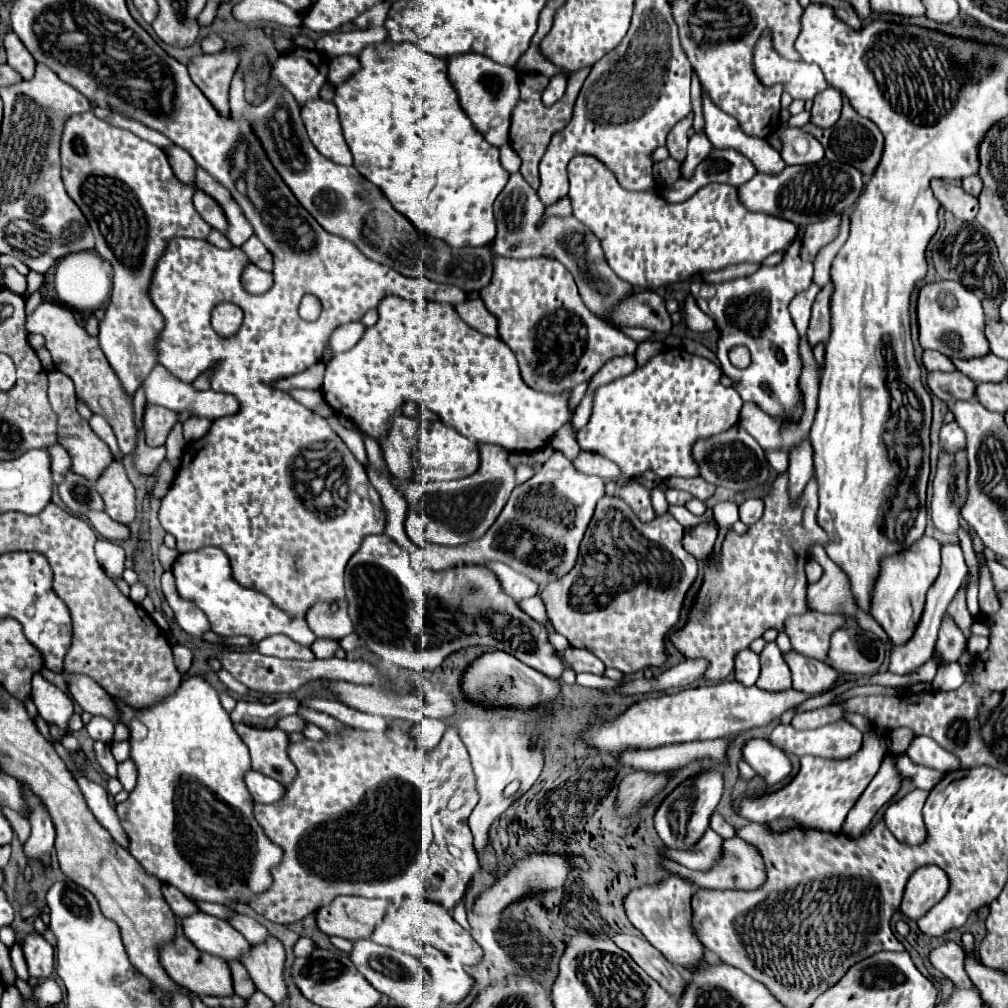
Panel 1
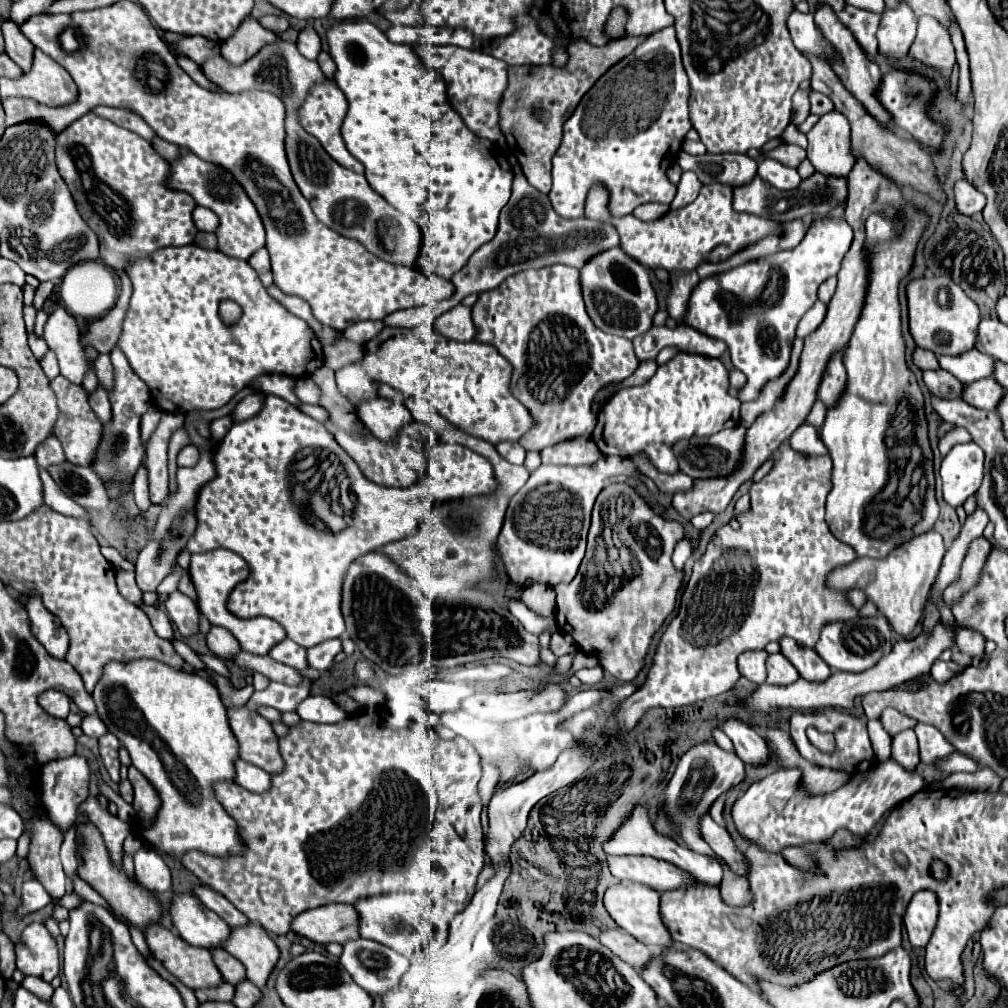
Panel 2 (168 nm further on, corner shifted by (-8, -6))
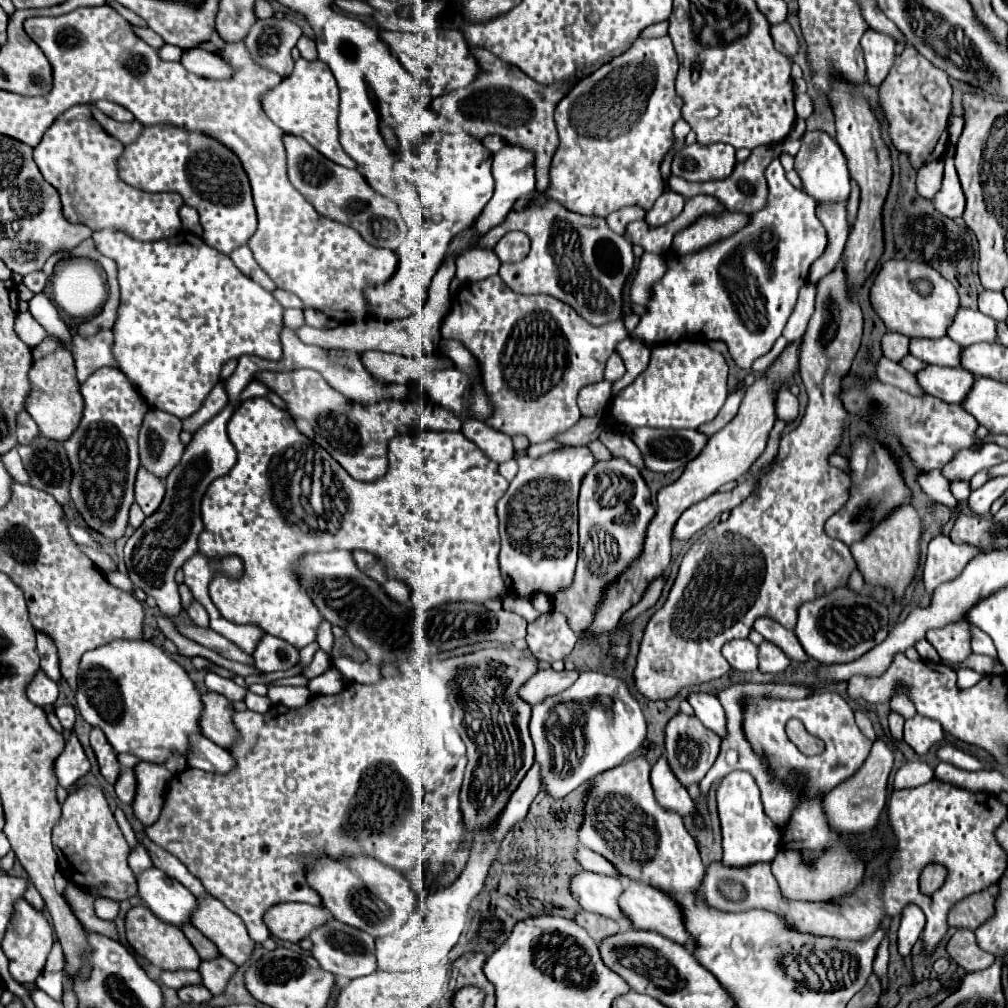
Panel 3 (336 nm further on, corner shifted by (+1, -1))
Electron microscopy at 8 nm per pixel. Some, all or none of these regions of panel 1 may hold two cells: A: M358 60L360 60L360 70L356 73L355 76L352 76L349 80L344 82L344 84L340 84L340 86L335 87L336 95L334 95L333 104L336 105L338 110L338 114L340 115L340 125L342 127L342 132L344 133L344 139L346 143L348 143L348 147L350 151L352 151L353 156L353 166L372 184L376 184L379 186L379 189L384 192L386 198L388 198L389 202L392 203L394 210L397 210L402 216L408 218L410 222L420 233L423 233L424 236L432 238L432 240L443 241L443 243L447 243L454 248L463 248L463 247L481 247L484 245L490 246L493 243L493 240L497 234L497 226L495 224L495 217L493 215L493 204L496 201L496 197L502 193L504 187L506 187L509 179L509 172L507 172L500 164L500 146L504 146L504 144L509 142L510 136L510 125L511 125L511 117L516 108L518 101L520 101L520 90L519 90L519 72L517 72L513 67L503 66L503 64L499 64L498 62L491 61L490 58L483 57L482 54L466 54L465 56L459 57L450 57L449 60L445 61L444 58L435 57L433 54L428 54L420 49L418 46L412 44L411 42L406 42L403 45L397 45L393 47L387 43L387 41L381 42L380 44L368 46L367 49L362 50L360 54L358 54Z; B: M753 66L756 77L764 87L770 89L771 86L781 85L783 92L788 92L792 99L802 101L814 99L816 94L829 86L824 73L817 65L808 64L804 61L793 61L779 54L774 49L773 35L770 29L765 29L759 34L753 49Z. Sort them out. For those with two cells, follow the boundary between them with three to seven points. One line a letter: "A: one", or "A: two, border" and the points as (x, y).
A: two, border (447, 61), (447, 77), (457, 93), (461, 109), (479, 132), (490, 143), (498, 147)
B: one

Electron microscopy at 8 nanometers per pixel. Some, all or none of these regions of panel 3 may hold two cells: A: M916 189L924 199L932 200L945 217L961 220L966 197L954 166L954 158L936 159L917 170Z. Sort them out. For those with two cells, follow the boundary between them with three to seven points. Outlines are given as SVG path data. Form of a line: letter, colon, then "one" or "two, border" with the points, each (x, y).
A: two, border (944, 158), (941, 184), (932, 200)

